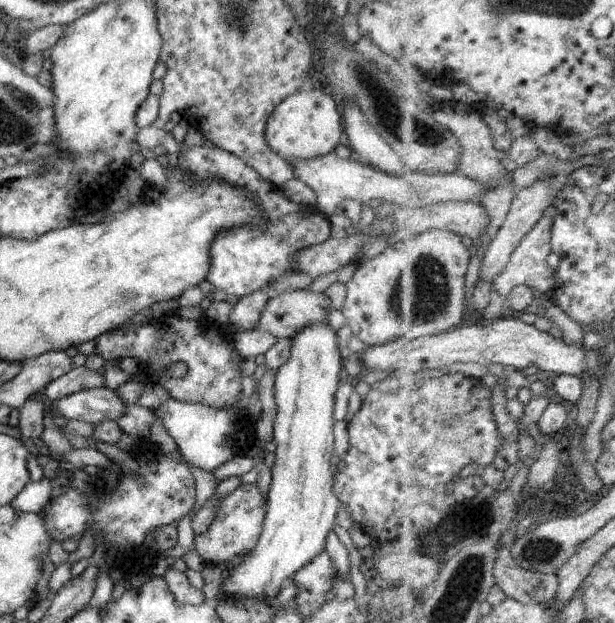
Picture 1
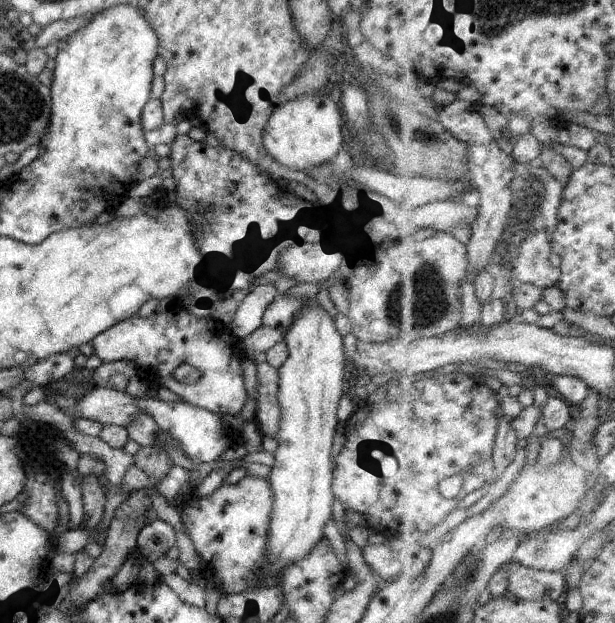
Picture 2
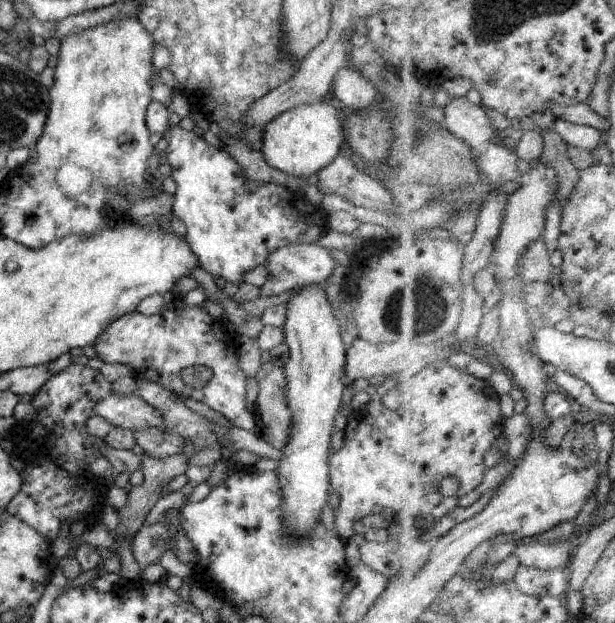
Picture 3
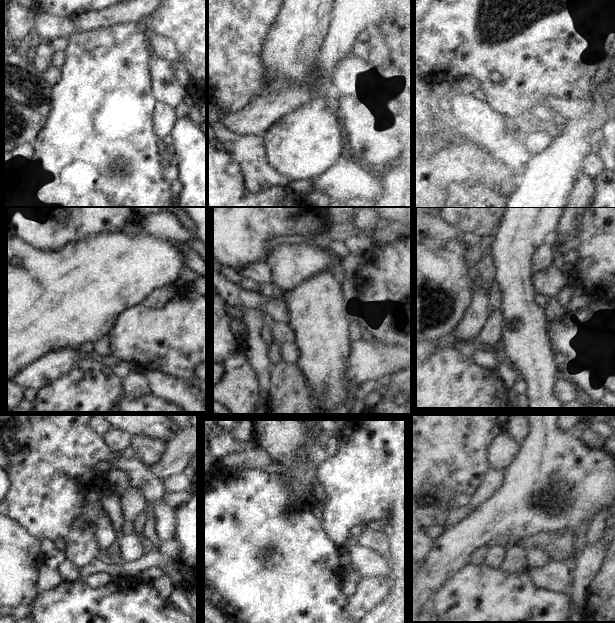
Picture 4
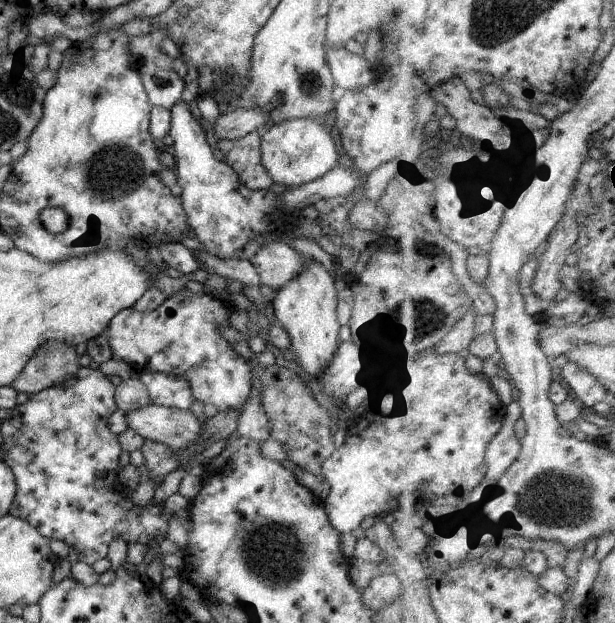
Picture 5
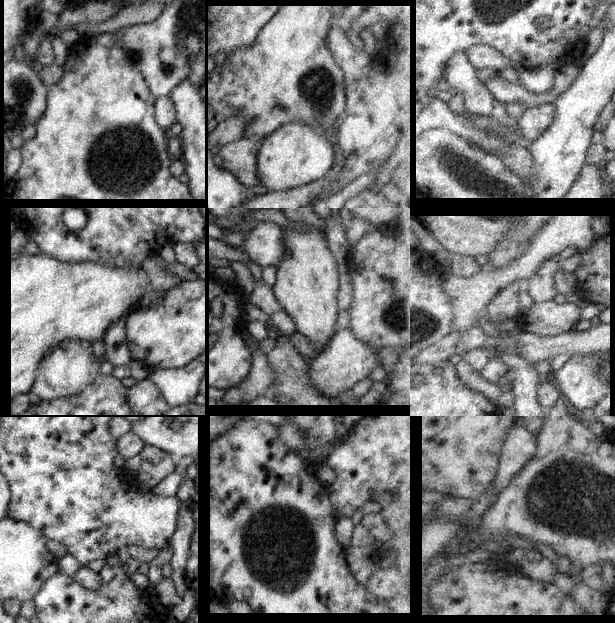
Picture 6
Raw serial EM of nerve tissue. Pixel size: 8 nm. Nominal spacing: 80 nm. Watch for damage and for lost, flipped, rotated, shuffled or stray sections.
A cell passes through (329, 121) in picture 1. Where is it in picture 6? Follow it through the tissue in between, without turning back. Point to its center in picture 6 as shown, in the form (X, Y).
(292, 156)

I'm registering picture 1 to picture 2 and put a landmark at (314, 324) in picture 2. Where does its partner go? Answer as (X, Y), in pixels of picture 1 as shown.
(314, 324)

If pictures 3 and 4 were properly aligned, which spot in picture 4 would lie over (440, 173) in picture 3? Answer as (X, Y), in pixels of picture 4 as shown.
(446, 172)

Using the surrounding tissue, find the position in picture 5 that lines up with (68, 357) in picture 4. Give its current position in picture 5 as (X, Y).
(60, 362)

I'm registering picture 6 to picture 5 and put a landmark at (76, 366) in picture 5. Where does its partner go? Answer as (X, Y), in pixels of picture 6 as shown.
(87, 371)

